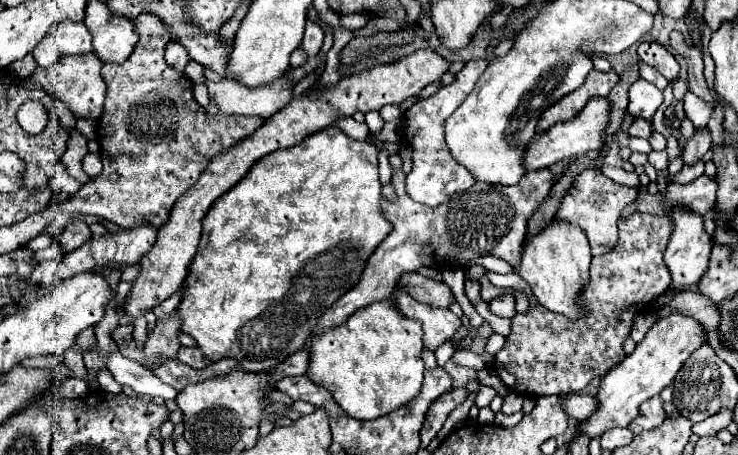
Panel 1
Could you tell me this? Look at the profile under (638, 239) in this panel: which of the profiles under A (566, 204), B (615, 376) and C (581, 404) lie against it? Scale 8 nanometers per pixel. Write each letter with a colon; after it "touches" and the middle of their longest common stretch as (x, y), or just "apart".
A: touches (614, 245)
B: touches (614, 366)
C: touches (570, 393)

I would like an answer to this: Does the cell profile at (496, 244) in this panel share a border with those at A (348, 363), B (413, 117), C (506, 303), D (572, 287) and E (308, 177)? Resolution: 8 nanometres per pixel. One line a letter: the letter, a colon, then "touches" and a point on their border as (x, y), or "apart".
A: touches (346, 319)
B: touches (427, 204)
C: apart
D: touches (521, 256)
E: touches (362, 271)

